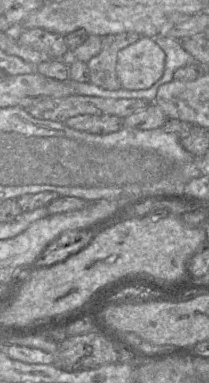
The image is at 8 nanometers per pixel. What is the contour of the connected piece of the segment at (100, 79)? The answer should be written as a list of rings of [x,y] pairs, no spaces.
[[[122,33],[102,37],[101,51],[86,64],[89,83],[105,90],[118,90],[122,86],[116,75],[118,52],[135,43],[141,36],[137,33]]]

